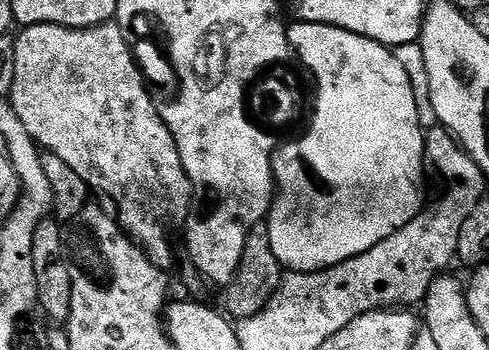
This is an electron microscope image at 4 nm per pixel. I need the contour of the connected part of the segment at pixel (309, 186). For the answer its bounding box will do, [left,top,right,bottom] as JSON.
[265,23,425,273]

